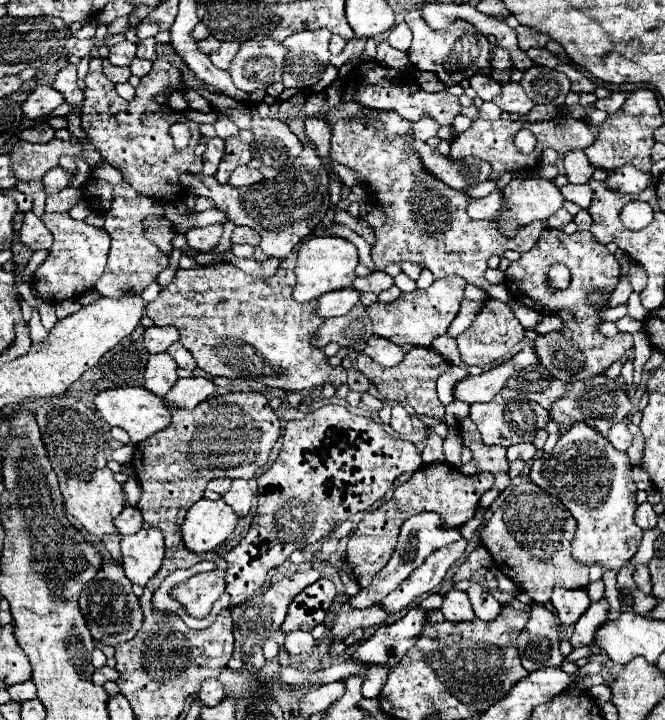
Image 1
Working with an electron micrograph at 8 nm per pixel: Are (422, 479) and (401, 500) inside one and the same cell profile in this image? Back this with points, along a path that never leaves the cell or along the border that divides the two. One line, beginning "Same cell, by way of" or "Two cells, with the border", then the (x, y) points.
Same cell, by way of (404, 498)

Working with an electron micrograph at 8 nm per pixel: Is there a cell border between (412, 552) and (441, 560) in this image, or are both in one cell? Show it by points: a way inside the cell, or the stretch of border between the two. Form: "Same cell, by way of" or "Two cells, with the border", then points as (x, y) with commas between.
Two cells, with the border (406, 579), (411, 577), (412, 573), (438, 549), (460, 540)

